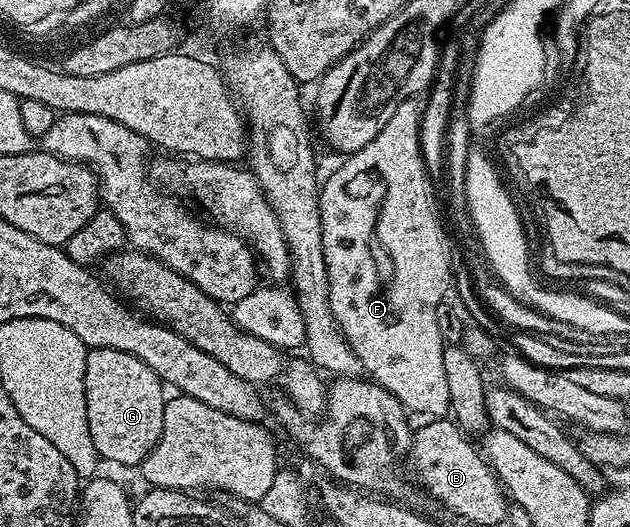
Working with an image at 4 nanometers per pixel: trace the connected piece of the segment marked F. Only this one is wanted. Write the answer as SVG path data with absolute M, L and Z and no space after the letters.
M413 97L402 101L402 105L398 105L398 109L394 109L394 114L390 117L390 121L386 121L386 125L382 125L382 133L378 133L378 137L374 137L374 141L370 141L370 145L363 147L361 151L353 151L347 156L348 159L328 180L326 178L323 180L322 186L319 188L320 194L320 217L321 217L321 233L322 233L322 249L324 250L325 257L325 267L328 270L329 277L329 303L330 309L333 310L333 315L337 319L338 325L341 327L342 333L345 335L346 341L350 345L350 349L354 351L357 358L364 366L365 372L375 382L383 385L387 391L390 392L394 397L398 397L398 401L403 407L405 407L409 412L415 413L417 411L420 415L428 415L424 417L444 417L449 414L450 408L448 402L450 401L450 389L446 386L446 369L442 366L442 353L446 346L442 333L438 333L438 305L445 302L446 296L444 295L448 291L448 286L452 283L452 255L448 252L448 237L450 241L450 235L447 231L444 232L444 223L440 220L440 207L436 204L436 191L432 188L432 183L434 183L433 176L428 174L428 167L424 163L424 154L420 148L420 122L422 121L422 113L424 108L422 106L421 100L419 98Z

